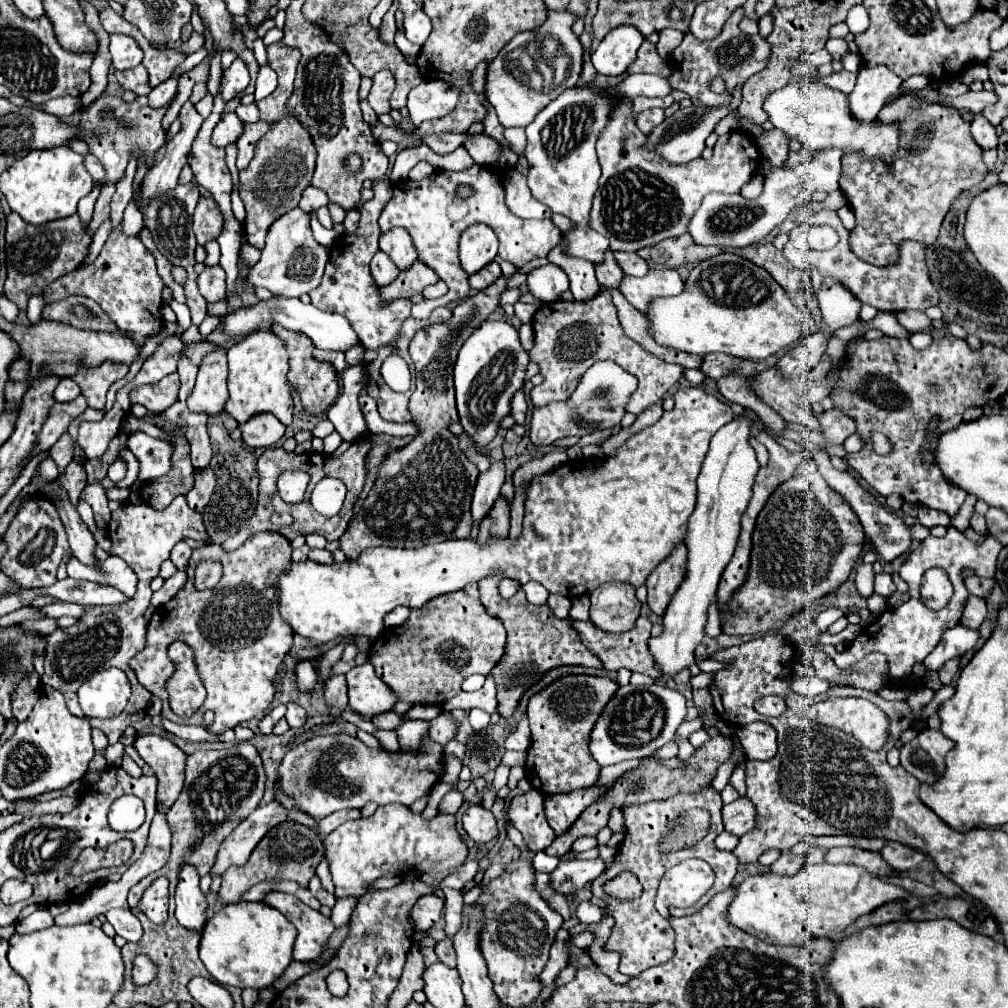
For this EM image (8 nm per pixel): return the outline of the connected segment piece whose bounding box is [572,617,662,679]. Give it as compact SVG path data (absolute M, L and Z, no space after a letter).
M638 617L638 621L636 621L632 631L618 633L618 635L604 633L598 627L594 627L594 623L590 623L590 621L572 621L572 623L574 623L574 629L578 631L582 643L586 643L586 647L590 647L590 651L594 651L602 659L604 669L608 669L608 671L630 669L630 671L644 673L644 675L648 675L652 679L658 679L662 675L662 669L654 663L654 657L648 651L648 635L650 635L650 629L652 629L652 621L648 617L646 619Z

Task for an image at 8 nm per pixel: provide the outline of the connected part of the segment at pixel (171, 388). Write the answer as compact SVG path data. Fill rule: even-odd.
M170 373L170 375L162 377L154 385L134 387L130 391L130 401L132 401L132 405L134 403L144 405L152 413L162 413L170 405L174 405L174 401L178 399L178 389L180 389L178 373Z

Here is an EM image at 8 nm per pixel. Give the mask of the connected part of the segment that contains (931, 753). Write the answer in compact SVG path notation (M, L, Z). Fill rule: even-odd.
M924 729L910 743L902 745L902 749L900 749L900 765L906 769L906 773L914 775L920 783L934 783L942 775L942 771L946 767L944 757L946 757L950 745L954 745L954 743L948 737L944 737L942 731Z

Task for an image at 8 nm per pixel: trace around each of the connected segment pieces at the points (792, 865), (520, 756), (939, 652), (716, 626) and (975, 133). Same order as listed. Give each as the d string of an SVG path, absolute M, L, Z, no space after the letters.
M784 853L772 863L772 873L774 875L794 875L800 867L804 865L804 855L790 855Z
M506 751L504 753L504 763L510 767L514 767L514 765L524 767L524 761L526 761L526 753L522 753L522 751Z
M964 625L952 627L950 631L946 631L946 633L942 635L940 645L924 659L926 669L938 671L948 659L958 657L958 655L964 655L966 651L970 651L970 649L976 645L978 637L980 637L978 631L968 629L968 627L964 627Z
M718 599L714 601L714 609L708 609L708 623L706 623L706 637L716 639L722 633L722 625L720 625L720 609L718 609Z
M980 113L974 115L974 121L972 121L972 139L982 149L996 149L998 147L998 137L996 137L994 127Z

